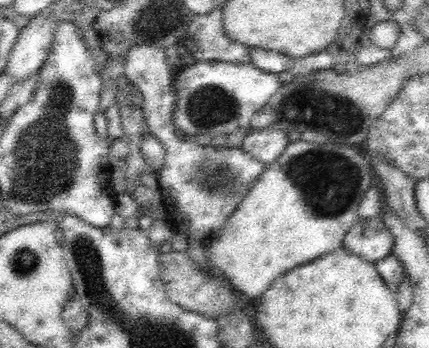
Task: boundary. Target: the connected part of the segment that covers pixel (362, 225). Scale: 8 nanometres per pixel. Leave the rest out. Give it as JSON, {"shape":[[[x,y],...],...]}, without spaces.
{"shape":[[[381,217],[357,218],[342,241],[342,247],[356,256],[376,263],[386,258],[395,240]]]}

